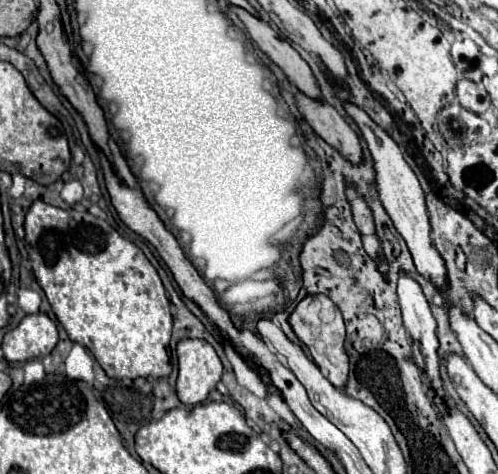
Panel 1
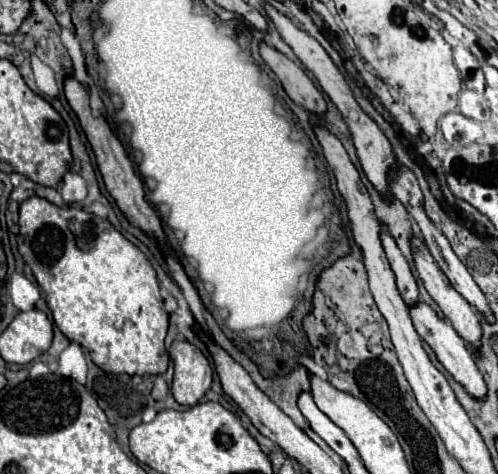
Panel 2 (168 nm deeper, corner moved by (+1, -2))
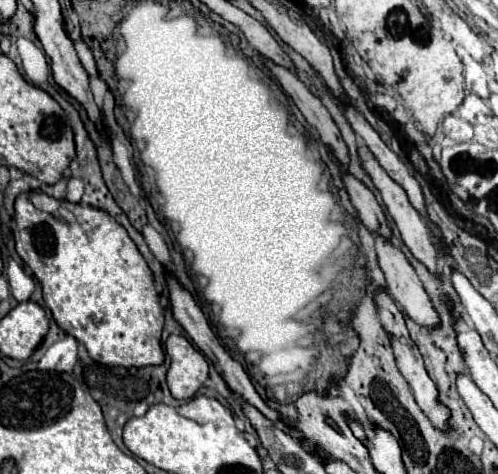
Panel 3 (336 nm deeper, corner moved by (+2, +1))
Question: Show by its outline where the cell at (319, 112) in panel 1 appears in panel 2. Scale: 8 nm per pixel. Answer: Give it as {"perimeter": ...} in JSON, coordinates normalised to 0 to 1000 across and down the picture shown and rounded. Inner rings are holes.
{"perimeter":[[[522,89],[522,118],[542,139],[542,148],[562,165],[574,198],[602,224],[610,224],[627,241],[651,241],[655,215],[647,194],[627,177],[627,169],[610,156],[602,139],[594,139],[582,122],[574,122],[566,110]]]}

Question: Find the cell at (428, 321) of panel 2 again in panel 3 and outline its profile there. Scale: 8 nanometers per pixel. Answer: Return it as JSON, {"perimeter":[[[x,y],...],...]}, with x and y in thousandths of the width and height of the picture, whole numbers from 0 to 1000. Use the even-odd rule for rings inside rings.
{"perimeter":[[[757,500],[757,504],[753,504],[753,521],[757,521],[761,559],[765,559],[769,576],[777,580],[777,610],[781,610],[785,627],[797,635],[797,643],[801,643],[837,686],[845,686],[845,690],[853,690],[853,694],[873,694],[873,690],[882,690],[882,686],[886,686],[882,660],[873,656],[873,648],[869,648],[869,639],[865,639],[857,614],[849,610],[849,601],[845,601],[845,593],[841,593],[833,568],[821,559],[821,551],[813,546],[813,538],[809,538],[793,517],[785,517],[781,508],[773,508],[769,500]]]}

